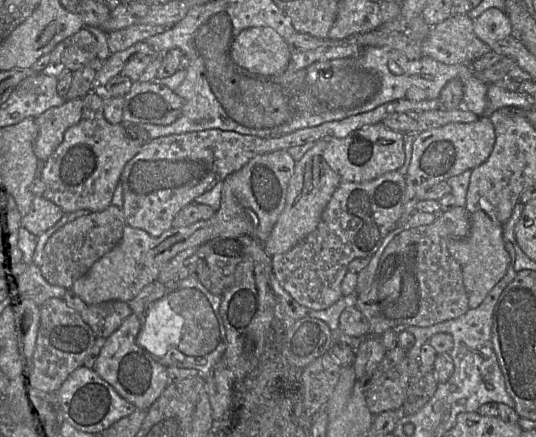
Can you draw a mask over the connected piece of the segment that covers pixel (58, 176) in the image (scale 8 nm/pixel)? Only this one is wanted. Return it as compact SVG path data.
M95 88L83 97L83 111L80 121L69 127L63 141L54 153L44 162L40 178L45 184L42 196L59 206L64 213L87 209L91 212L105 210L111 205L123 168L129 160L140 152L146 142L130 138L126 133L125 124L111 124L104 117L104 100L102 88Z

